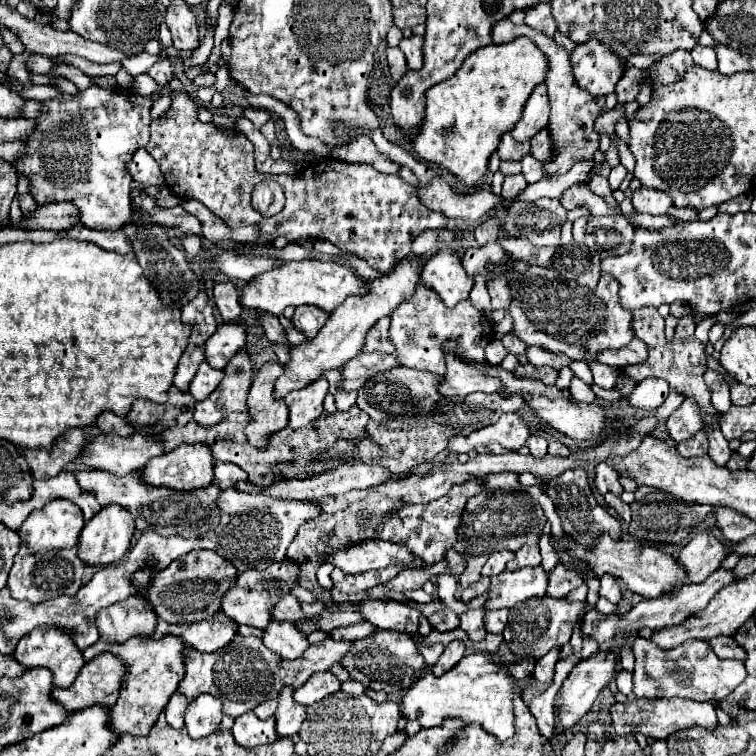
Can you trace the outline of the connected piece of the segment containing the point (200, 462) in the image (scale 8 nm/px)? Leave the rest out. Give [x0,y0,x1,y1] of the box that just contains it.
[143,444,215,490]

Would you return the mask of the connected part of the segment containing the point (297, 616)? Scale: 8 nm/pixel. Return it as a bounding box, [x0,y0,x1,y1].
[275,596,305,622]

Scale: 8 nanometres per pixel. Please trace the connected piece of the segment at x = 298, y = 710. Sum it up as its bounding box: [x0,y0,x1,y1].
[275,686,305,736]

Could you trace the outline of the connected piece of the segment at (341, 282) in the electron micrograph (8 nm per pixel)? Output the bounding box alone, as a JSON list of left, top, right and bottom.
[241,260,365,316]

